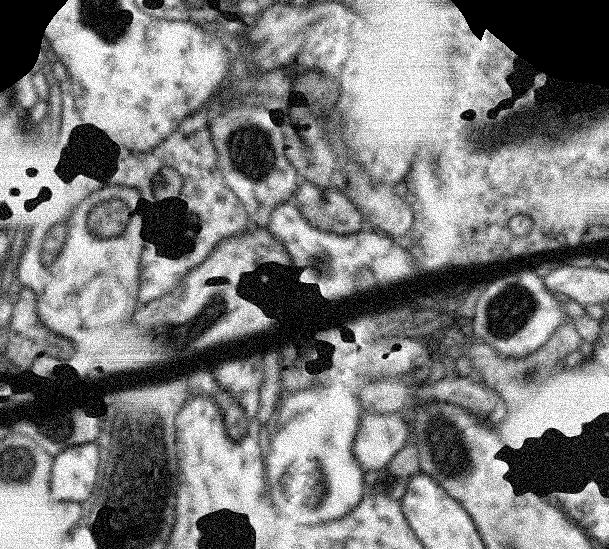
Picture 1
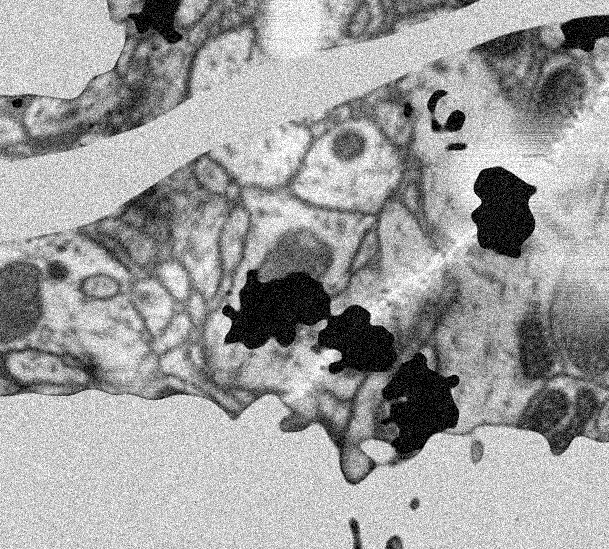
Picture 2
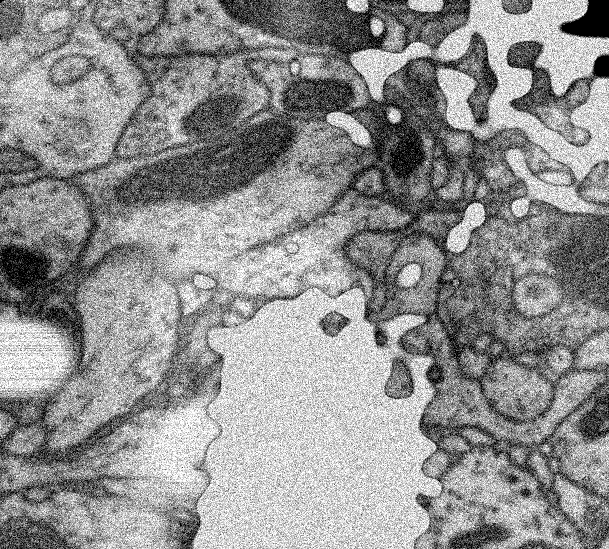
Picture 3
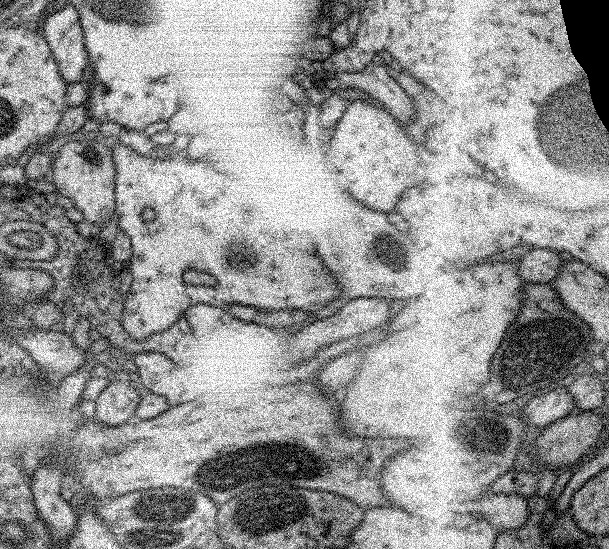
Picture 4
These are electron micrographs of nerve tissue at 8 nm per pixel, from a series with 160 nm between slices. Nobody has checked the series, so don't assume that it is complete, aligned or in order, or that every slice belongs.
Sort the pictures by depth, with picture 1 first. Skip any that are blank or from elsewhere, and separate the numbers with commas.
1, 3, 4, 2

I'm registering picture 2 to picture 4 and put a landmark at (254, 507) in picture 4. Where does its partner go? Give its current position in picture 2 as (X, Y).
(582, 343)

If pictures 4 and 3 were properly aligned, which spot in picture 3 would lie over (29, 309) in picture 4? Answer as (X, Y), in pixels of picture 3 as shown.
(521, 223)

